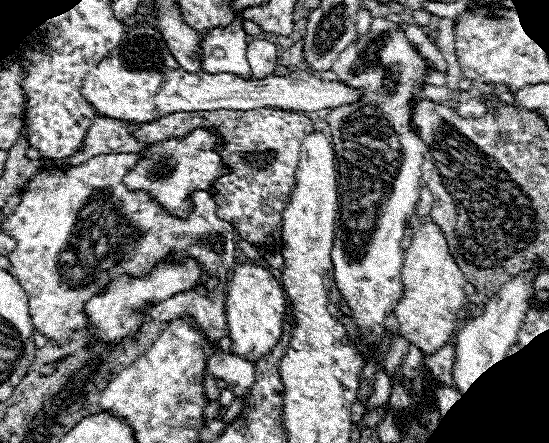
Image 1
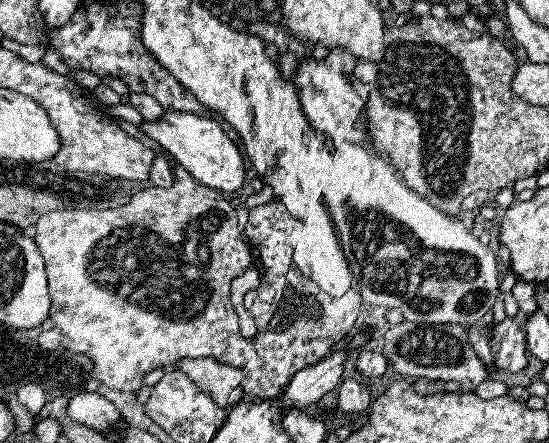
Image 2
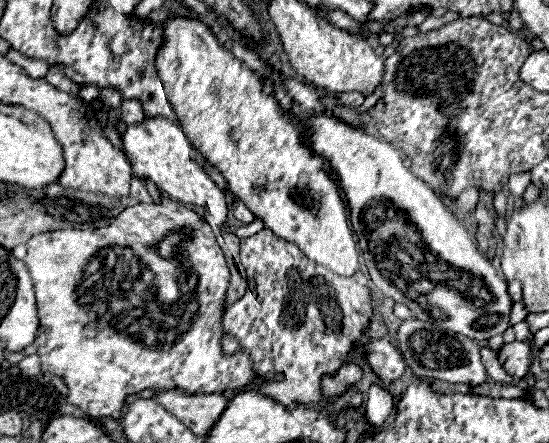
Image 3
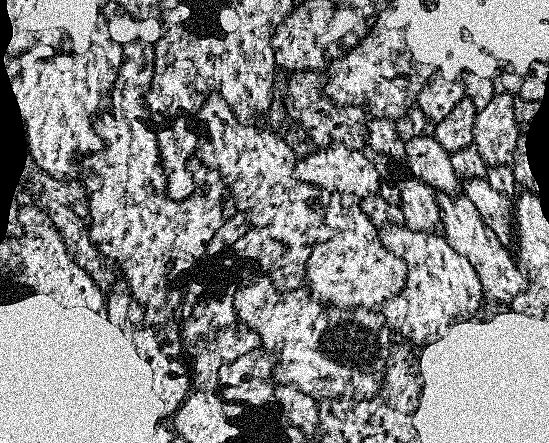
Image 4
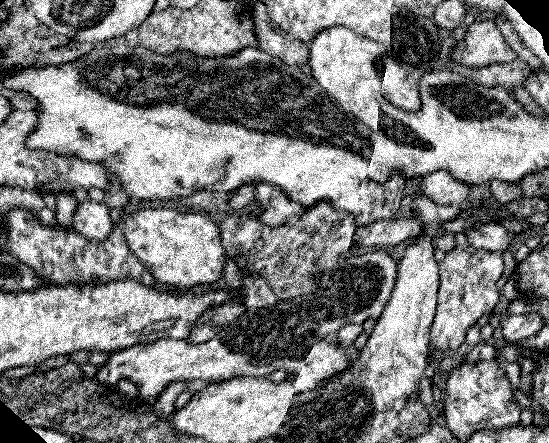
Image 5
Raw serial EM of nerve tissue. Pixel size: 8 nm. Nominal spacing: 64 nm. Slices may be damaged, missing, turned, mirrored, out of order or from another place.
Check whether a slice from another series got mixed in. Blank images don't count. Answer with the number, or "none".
4

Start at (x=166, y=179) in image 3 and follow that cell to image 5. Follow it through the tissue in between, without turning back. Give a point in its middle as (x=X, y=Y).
(x=179, y=250)

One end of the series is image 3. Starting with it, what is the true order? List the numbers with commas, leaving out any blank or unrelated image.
3, 2, 1, 5

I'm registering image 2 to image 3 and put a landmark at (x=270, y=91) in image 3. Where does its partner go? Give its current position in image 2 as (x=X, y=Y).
(x=269, y=53)

